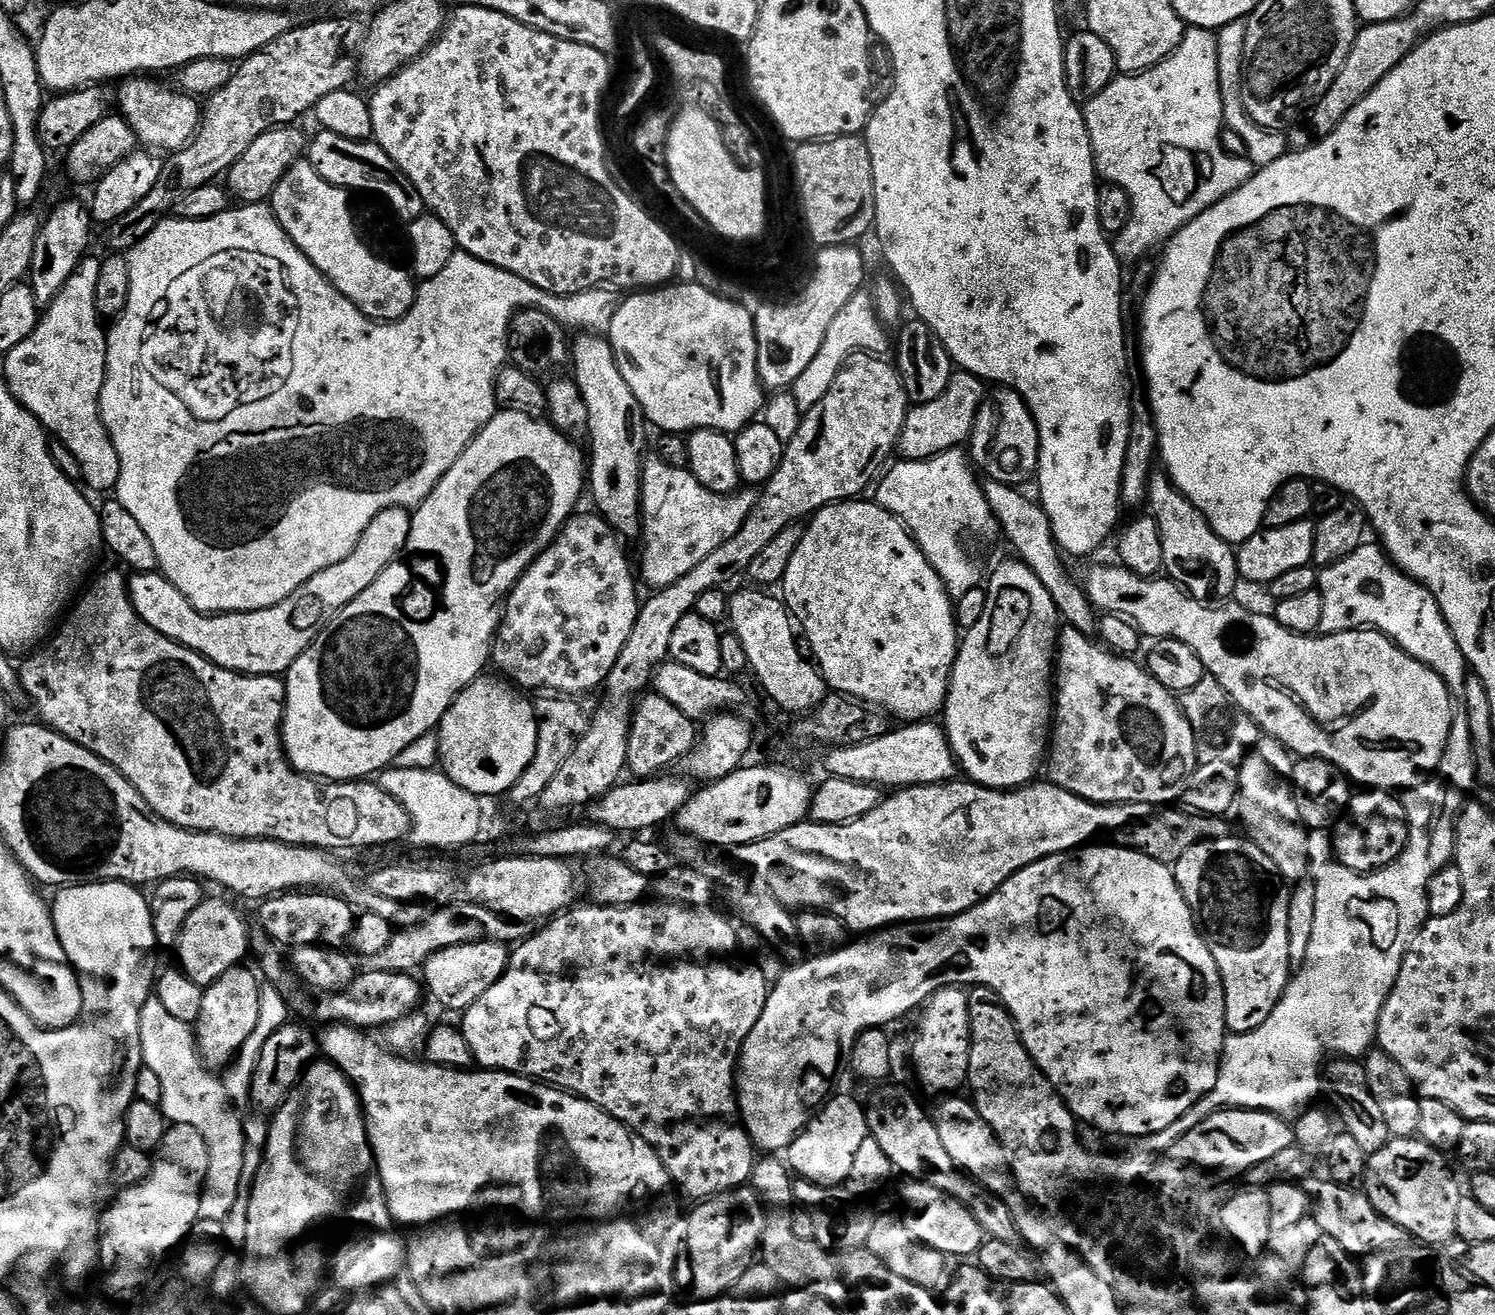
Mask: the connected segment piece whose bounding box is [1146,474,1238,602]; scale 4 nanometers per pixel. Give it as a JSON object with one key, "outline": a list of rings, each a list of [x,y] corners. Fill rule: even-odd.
{"outline":[[[1152,474],[1148,479],[1146,508],[1162,538],[1164,572],[1189,596],[1205,602],[1224,602],[1238,585],[1233,545],[1212,531],[1208,519],[1179,492],[1167,475]],[[1149,508],[1149,509],[1148,509]]]}

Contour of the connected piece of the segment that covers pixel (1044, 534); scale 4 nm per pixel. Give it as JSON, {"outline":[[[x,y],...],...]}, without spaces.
{"outline":[[[988,480],[983,485],[985,501],[988,509],[996,519],[999,531],[1004,531],[1006,539],[1012,543],[1012,548],[1017,557],[1024,564],[1034,570],[1038,582],[1046,586],[1046,594],[1054,598],[1054,606],[1059,619],[1069,628],[1076,628],[1085,634],[1092,634],[1098,628],[1098,616],[1091,604],[1088,603],[1088,594],[1083,587],[1076,585],[1074,577],[1068,573],[1068,568],[1063,564],[1060,547],[1056,545],[1056,539],[1052,533],[1052,527],[1048,521],[1048,515],[1040,507],[1035,499],[1023,496],[1019,487],[1010,484],[1000,484],[996,480]]]}

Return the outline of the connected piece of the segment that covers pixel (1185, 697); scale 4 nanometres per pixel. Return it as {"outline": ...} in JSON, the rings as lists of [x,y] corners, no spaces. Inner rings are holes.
{"outline":[[[1205,674],[1202,682],[1194,686],[1194,690],[1182,693],[1179,702],[1186,722],[1190,722],[1194,730],[1196,759],[1199,763],[1230,762],[1239,766],[1262,738],[1260,727],[1233,702],[1230,694],[1222,690],[1222,686],[1213,676]]]}

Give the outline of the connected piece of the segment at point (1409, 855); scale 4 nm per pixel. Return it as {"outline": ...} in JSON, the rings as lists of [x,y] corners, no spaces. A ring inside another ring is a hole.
{"outline":[[[1460,710],[1455,713],[1452,721],[1452,729],[1450,730],[1450,738],[1446,738],[1446,750],[1442,754],[1442,762],[1436,767],[1435,774],[1422,781],[1416,788],[1407,789],[1403,793],[1402,803],[1404,813],[1408,819],[1408,841],[1402,850],[1402,854],[1394,863],[1387,864],[1385,868],[1378,868],[1375,872],[1355,872],[1349,868],[1341,868],[1339,866],[1320,868],[1316,873],[1314,872],[1316,901],[1314,902],[1314,930],[1310,933],[1310,947],[1306,949],[1306,958],[1299,964],[1295,969],[1294,975],[1289,979],[1286,990],[1278,1002],[1278,1006],[1274,1006],[1270,1018],[1266,1018],[1266,1022],[1262,1022],[1262,1026],[1258,1026],[1258,1030],[1237,1032],[1229,1035],[1225,1039],[1224,1054],[1220,1057],[1220,1073],[1218,1074],[1218,1082],[1214,1082],[1214,1090],[1210,1090],[1210,1094],[1206,1094],[1197,1104],[1190,1106],[1190,1110],[1186,1110],[1186,1114],[1182,1114],[1182,1118],[1178,1118],[1178,1122],[1174,1122],[1174,1126],[1166,1126],[1166,1130],[1158,1130],[1158,1134],[1146,1134],[1145,1136],[1135,1137],[1135,1151],[1148,1151],[1155,1154],[1165,1153],[1167,1150],[1172,1149],[1174,1142],[1178,1142],[1178,1138],[1182,1138],[1187,1132],[1194,1130],[1194,1126],[1201,1124],[1208,1116],[1212,1116],[1216,1112],[1223,1112],[1225,1108],[1252,1108],[1256,1112],[1273,1112],[1275,1116],[1283,1116],[1285,1118],[1291,1117],[1293,1114],[1299,1114],[1305,1111],[1315,1101],[1312,1099],[1316,1095],[1318,1097],[1321,1095],[1322,1065],[1325,1063],[1326,1057],[1324,1055],[1327,1052],[1336,1052],[1332,1054],[1340,1058],[1363,1058],[1369,1052],[1373,1051],[1374,1045],[1377,1043],[1376,1027],[1380,1021],[1382,1006],[1386,1002],[1386,998],[1398,978],[1398,970],[1402,966],[1404,955],[1408,953],[1408,943],[1424,927],[1426,921],[1429,919],[1428,880],[1434,874],[1438,874],[1438,870],[1449,867],[1453,863],[1456,855],[1456,817],[1460,815],[1466,803],[1466,797],[1464,795],[1472,787],[1477,787],[1477,784],[1476,751],[1474,750],[1474,742],[1470,738],[1468,715],[1463,710]]]}

